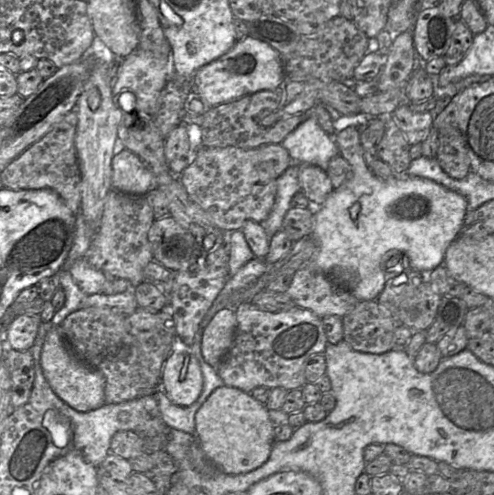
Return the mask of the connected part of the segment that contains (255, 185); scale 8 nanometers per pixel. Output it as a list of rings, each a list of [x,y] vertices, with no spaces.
[[[233,146],[200,148],[179,179],[190,199],[224,232],[240,230],[247,220],[263,222],[277,191],[277,178],[261,168],[256,149]]]

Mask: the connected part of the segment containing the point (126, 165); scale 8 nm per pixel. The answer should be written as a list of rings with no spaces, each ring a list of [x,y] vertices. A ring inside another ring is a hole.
[[[123,149],[112,160],[112,190],[146,195],[157,189],[153,172],[135,153]]]

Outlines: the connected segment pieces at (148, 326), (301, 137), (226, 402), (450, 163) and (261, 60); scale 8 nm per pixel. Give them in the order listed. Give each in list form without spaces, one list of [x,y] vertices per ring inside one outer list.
[[[80,308],[69,314],[59,327],[69,350],[80,361],[103,374],[105,378],[105,404],[118,404],[144,396],[151,396],[161,388],[162,369],[166,359],[172,353],[176,336],[168,309],[150,312],[138,308],[131,315],[123,316],[99,308]]]
[[[318,103],[312,111],[308,111],[310,112],[310,116],[293,132],[286,136],[281,145],[289,152],[291,158],[295,163],[315,165],[322,168],[323,170],[326,170],[329,161],[334,156],[338,155],[339,151],[334,136],[328,135],[321,128],[317,121],[316,108],[318,105],[323,104]]]
[[[223,385],[221,387],[216,388],[206,399],[206,401],[202,404],[202,406],[198,409],[195,415],[195,437],[197,438],[201,449],[203,450],[206,457],[223,473],[228,475],[238,475],[250,472],[261,465],[263,465],[267,459],[269,458],[271,449],[273,447],[274,442],[274,426],[275,420],[274,418],[275,412],[270,412],[265,404],[260,403],[256,399],[254,399],[251,393],[244,392],[238,388],[230,387],[227,385]]]
[[[445,126],[438,133],[436,158],[441,168],[452,178],[465,178],[470,171],[470,160],[461,132],[454,126]]]
[[[246,36],[237,41],[225,55],[196,72],[193,78],[193,95],[199,97],[207,107],[214,107],[259,91],[275,90],[283,87],[286,81],[280,54],[266,42]]]

